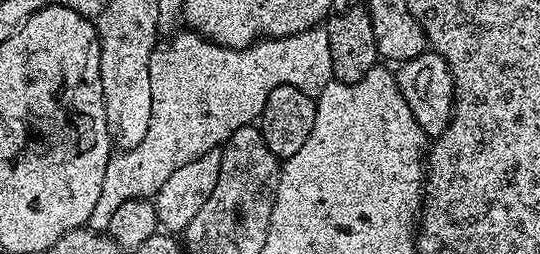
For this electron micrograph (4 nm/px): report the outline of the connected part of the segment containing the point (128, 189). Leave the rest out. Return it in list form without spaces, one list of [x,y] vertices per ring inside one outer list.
[[[189,29],[181,30],[179,35],[172,36],[167,43],[166,40],[159,42],[154,48],[150,58],[152,121],[148,133],[144,133],[144,141],[111,158],[100,189],[100,201],[96,201],[96,209],[92,209],[90,230],[105,232],[112,213],[116,213],[124,201],[153,197],[160,182],[158,167],[187,163],[192,161],[190,155],[202,155],[202,147],[217,151],[225,144],[222,107],[230,107],[230,91],[242,91],[242,67],[238,67],[238,59],[230,55],[233,47],[225,46],[223,51],[218,51],[220,43],[211,43],[201,35],[190,39],[192,34]]]

